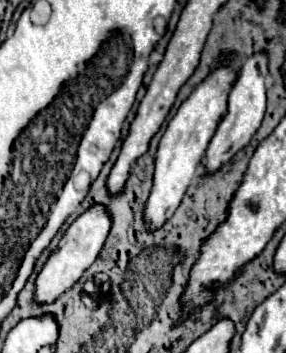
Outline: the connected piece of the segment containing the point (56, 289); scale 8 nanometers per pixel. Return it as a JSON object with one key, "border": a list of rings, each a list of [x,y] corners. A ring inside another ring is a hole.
{"border":[[[100,203],[92,205],[88,211],[84,211],[68,227],[68,231],[64,233],[64,237],[58,243],[58,247],[54,249],[54,253],[50,255],[48,263],[44,265],[44,269],[40,271],[40,275],[36,279],[36,299],[40,303],[52,303],[52,301],[56,301],[66,289],[70,289],[82,277],[82,273],[96,261],[102,245],[108,239],[110,227],[112,227],[110,213]]]}

